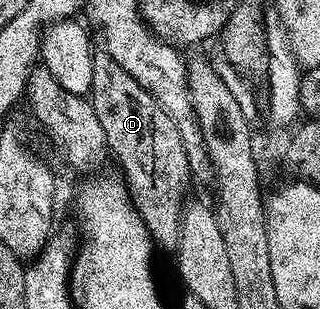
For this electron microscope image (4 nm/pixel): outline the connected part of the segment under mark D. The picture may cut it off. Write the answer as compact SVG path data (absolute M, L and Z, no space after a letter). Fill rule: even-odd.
M104 49L93 56L91 102L95 116L103 125L108 150L117 154L120 174L129 189L143 225L147 225L154 244L169 253L176 252L181 232L181 212L187 206L185 186L191 180L187 149L175 121L157 104L155 97L131 77Z

